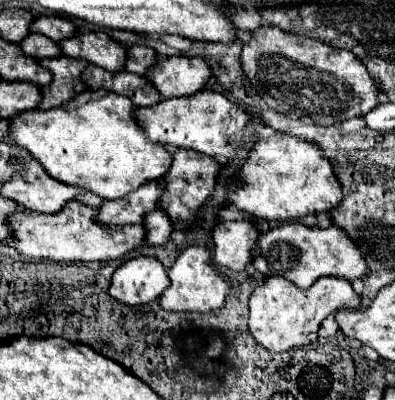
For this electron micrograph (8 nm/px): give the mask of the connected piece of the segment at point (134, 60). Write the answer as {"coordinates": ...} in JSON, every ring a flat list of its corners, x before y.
{"coordinates":[[133,45,127,49,127,67,125,67,127,71,145,75,155,63,157,63,155,49,145,47,145,45]]}

